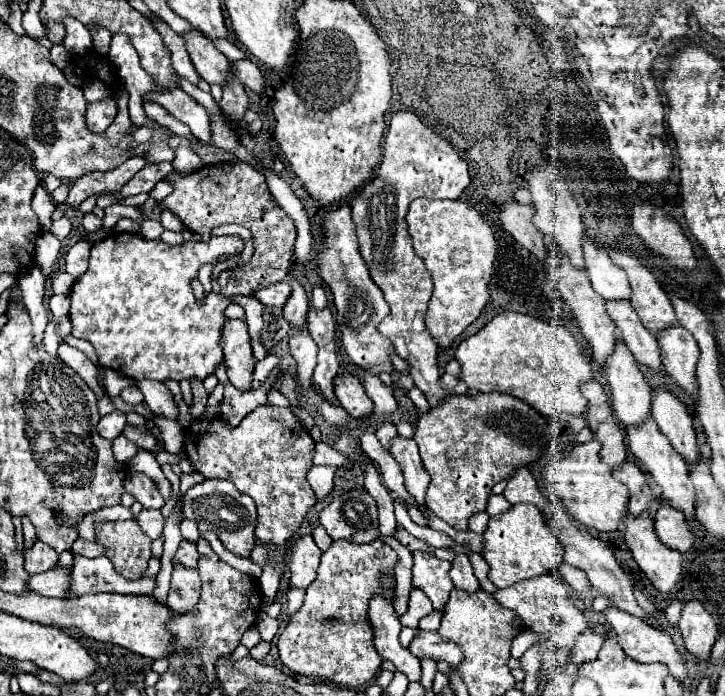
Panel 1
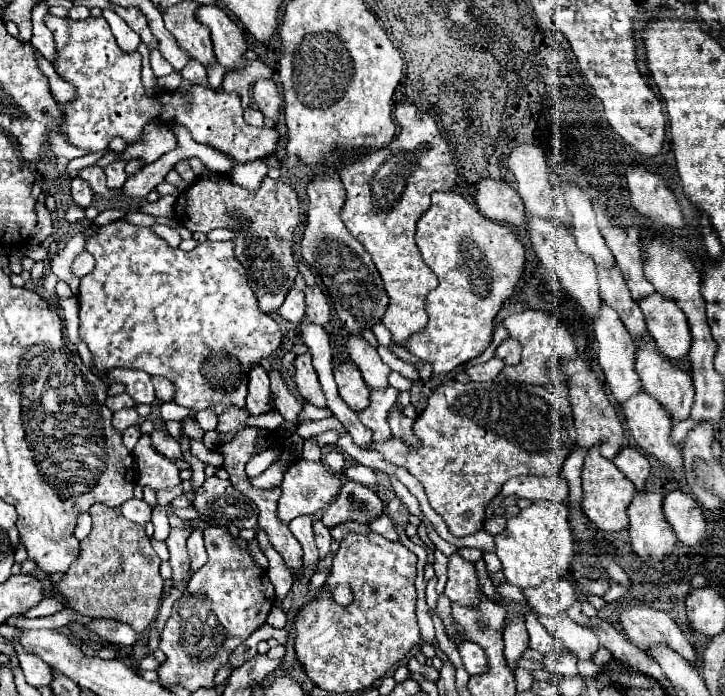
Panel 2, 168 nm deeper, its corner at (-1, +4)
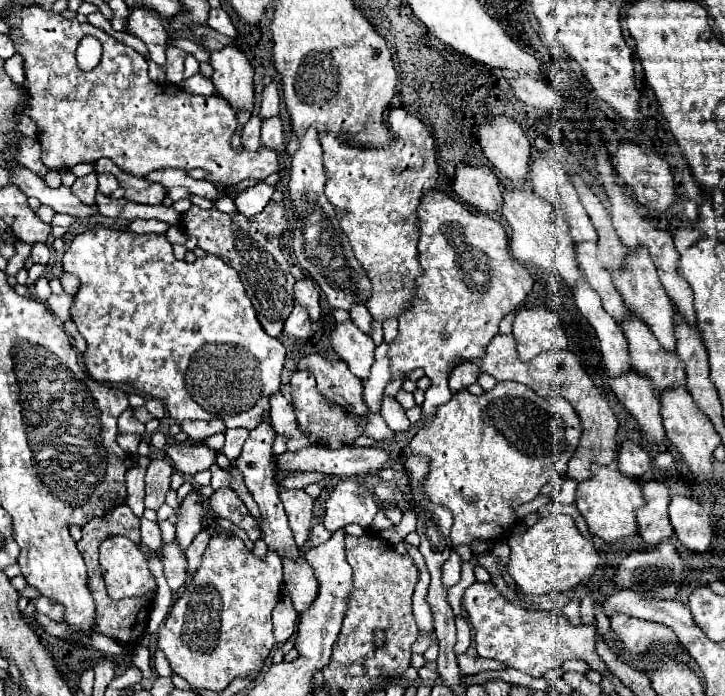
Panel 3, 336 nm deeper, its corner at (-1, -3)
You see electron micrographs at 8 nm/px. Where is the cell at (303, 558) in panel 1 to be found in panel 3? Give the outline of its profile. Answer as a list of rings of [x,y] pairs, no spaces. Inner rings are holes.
[[[278,486],[278,490],[280,490],[282,504],[286,508],[286,514],[288,514],[288,522],[290,522],[294,540],[298,548],[304,548],[310,536],[310,528],[312,528],[310,520],[312,520],[314,500],[304,490],[288,490],[282,486]]]

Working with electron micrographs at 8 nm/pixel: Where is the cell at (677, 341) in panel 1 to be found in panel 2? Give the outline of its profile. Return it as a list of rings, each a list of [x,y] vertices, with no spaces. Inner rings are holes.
[[[652,293],[638,299],[638,305],[646,317],[648,333],[654,337],[658,351],[668,359],[682,359],[690,351],[690,329],[686,315],[674,303],[674,299],[662,293]]]

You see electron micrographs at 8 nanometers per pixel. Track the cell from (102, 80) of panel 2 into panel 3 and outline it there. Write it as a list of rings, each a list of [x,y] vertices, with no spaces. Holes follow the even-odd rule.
[[[40,6],[14,8],[8,14],[6,22],[12,28],[10,36],[16,44],[16,52],[24,58],[24,70],[26,70],[24,88],[28,90],[28,114],[38,124],[42,162],[48,168],[60,170],[80,162],[96,162],[100,158],[110,158],[118,168],[134,176],[146,176],[148,172],[166,170],[166,168],[182,168],[182,170],[204,168],[210,172],[210,180],[220,184],[236,184],[246,178],[264,180],[278,170],[278,154],[274,154],[274,150],[266,150],[266,146],[260,146],[260,150],[256,152],[250,152],[246,148],[242,148],[240,152],[234,150],[232,136],[238,128],[238,112],[222,96],[218,94],[194,96],[184,92],[180,86],[152,82],[148,78],[148,62],[142,54],[114,40],[108,32],[92,26],[90,22],[80,24],[78,20],[64,20],[60,18],[60,14],[52,14],[50,10],[44,10]],[[32,16],[52,16],[52,20],[48,20],[50,30],[46,30],[48,40],[44,42],[44,52],[40,54],[42,56],[40,68],[38,68],[38,60],[36,60],[36,68],[32,68],[34,66],[32,64]],[[86,34],[96,36],[102,42],[102,50],[104,50],[100,64],[90,72],[80,70],[76,62],[78,42]]]

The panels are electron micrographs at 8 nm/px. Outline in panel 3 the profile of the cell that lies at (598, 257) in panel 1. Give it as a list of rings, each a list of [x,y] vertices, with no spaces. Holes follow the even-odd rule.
[[[536,160],[530,166],[532,190],[548,200],[556,212],[564,216],[570,226],[570,238],[574,242],[598,242],[598,234],[590,216],[586,214],[574,184],[562,166],[554,160]]]

